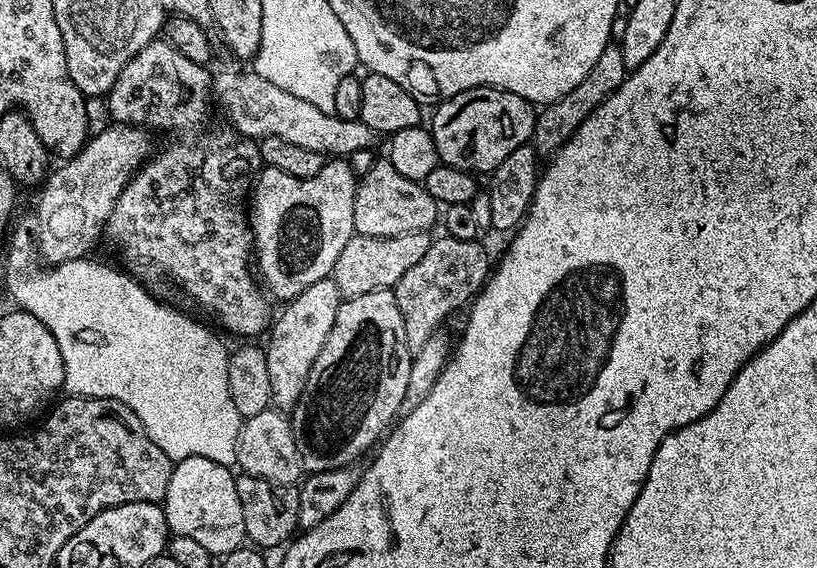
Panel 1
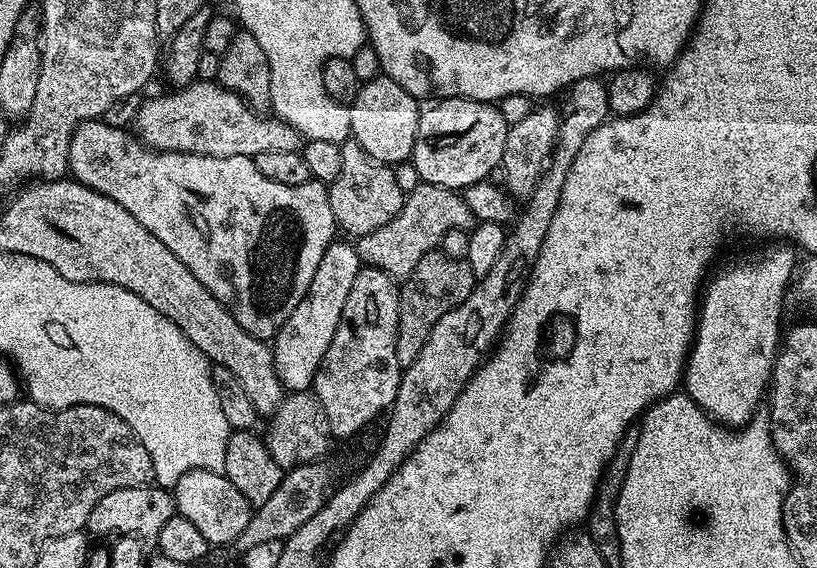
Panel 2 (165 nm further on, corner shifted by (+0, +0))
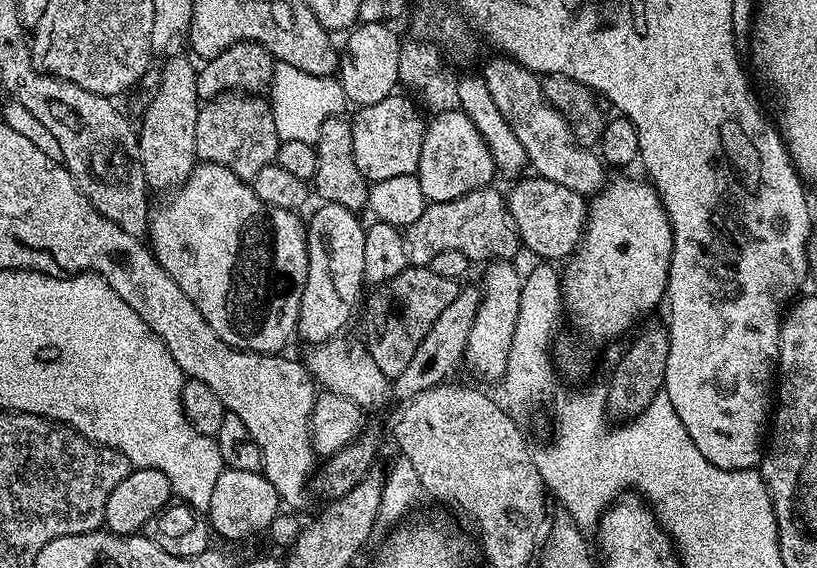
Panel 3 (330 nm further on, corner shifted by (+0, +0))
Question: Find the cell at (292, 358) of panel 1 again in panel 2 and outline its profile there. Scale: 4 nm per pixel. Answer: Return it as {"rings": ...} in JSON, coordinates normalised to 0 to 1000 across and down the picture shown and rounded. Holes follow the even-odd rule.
{"rings":[[[409,426],[399,440],[399,447],[394,447],[394,461],[389,461],[389,475],[384,475],[384,496],[379,496],[379,511],[375,511],[370,532],[360,539],[360,553],[350,560],[343,586],[332,600],[333,636],[338,657],[354,692],[381,685],[389,644],[394,630],[399,630],[404,602],[409,602],[409,581],[414,581],[419,539],[424,539],[428,504],[433,504],[433,489],[438,489],[443,470],[435,428],[426,428]]]}

